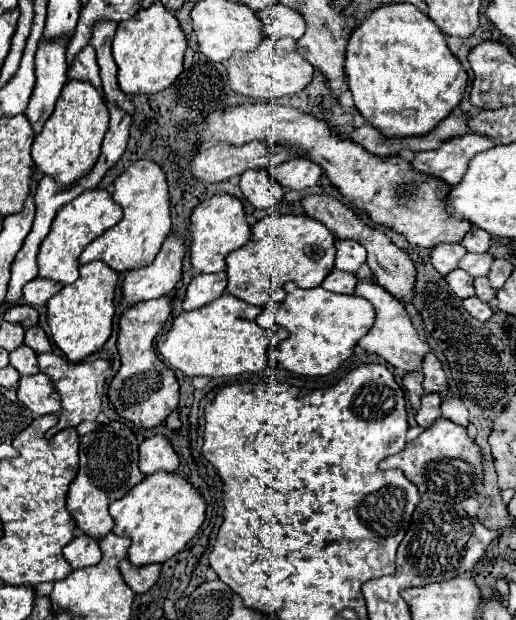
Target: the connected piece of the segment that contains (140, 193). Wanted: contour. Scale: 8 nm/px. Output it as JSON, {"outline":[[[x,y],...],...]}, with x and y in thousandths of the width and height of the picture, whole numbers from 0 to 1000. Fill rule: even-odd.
{"outline":[[[271,256],[271,260],[256,263],[244,273],[244,279],[225,285],[217,318],[240,337],[240,353],[178,389],[159,405],[155,424],[194,418],[229,440],[295,424],[302,408],[310,405],[318,385],[326,382],[326,376],[333,369],[326,289],[322,289],[318,273],[295,256]]]}

